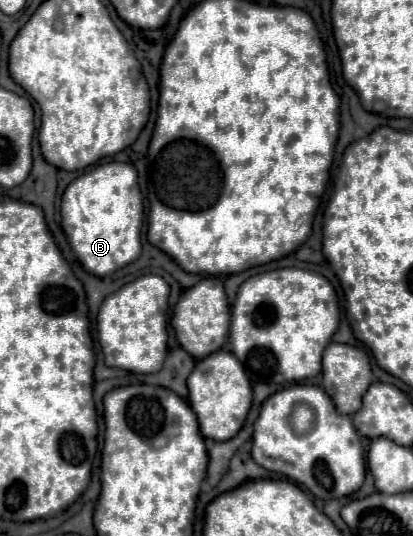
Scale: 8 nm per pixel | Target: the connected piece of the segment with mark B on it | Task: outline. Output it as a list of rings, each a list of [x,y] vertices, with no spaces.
[[[106,162],[78,176],[68,184],[62,196],[60,214],[70,248],[74,250],[86,272],[102,278],[140,256],[140,226],[144,206],[136,168],[132,164]]]

